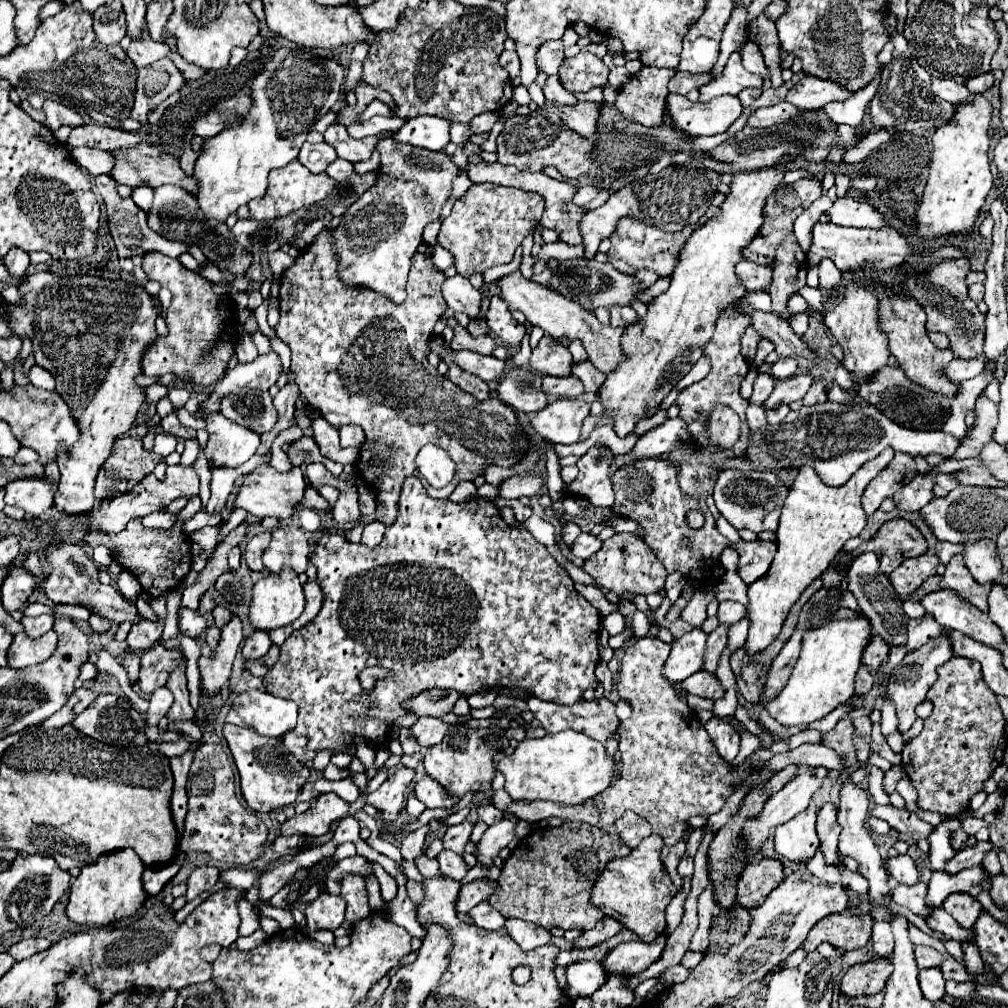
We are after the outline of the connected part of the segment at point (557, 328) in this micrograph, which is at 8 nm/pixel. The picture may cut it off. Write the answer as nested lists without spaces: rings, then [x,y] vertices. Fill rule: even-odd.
[[[520,271],[504,275],[500,281],[496,281],[496,287],[500,291],[500,297],[506,299],[506,303],[512,309],[522,311],[530,325],[542,327],[548,335],[552,335],[558,341],[560,341],[560,337],[568,337],[570,341],[580,339],[584,343],[586,351],[588,351],[588,359],[594,363],[594,367],[598,371],[602,371],[604,375],[610,375],[610,373],[616,371],[616,367],[622,359],[622,347],[620,347],[622,329],[602,327],[592,311],[586,311],[582,305],[572,303],[572,299],[566,299],[564,295],[560,295],[558,291],[554,291],[550,287],[544,287],[536,281],[524,279]],[[560,305],[562,305],[562,311],[558,311]]]

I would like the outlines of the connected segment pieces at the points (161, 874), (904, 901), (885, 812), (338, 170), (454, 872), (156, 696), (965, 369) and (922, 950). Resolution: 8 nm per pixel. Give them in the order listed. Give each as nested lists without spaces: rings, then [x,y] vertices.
[[[180,855],[180,863],[176,863],[176,867],[164,867],[164,871],[144,871],[142,881],[148,897],[156,897],[166,887],[166,883],[178,873],[182,861],[184,861],[184,855]]]
[[[916,883],[912,887],[908,885],[898,885],[892,891],[892,897],[898,905],[908,907],[912,913],[928,919],[934,913],[934,907],[926,903],[926,893],[928,893],[928,883]]]
[[[872,805],[872,815],[878,819],[884,819],[890,823],[890,827],[894,827],[898,833],[910,837],[914,843],[918,843],[920,839],[928,839],[930,833],[934,831],[934,825],[924,823],[922,819],[916,817],[916,813],[906,813],[902,809],[894,809],[894,807],[880,807],[880,805]]]
[[[336,159],[334,163],[328,165],[328,171],[326,171],[334,181],[346,181],[350,175],[354,175],[354,165],[348,163],[348,161],[342,161],[342,159]]]
[[[442,851],[438,855],[438,863],[440,863],[440,871],[442,875],[454,879],[454,881],[462,881],[464,875],[468,873],[468,865],[464,863],[464,857],[458,855],[458,853],[452,853],[452,851]]]
[[[160,687],[150,697],[150,707],[146,711],[146,735],[148,739],[158,739],[158,721],[168,713],[168,709],[174,703],[174,695],[168,687]]]
[[[978,357],[972,361],[952,359],[952,363],[948,363],[948,367],[944,369],[944,375],[948,375],[948,379],[952,379],[954,383],[962,383],[966,379],[976,377],[982,369],[984,369],[984,357]]]
[[[918,945],[916,949],[916,963],[920,963],[920,969],[926,969],[926,967],[938,967],[948,953],[940,953],[932,947],[926,947],[926,945]]]

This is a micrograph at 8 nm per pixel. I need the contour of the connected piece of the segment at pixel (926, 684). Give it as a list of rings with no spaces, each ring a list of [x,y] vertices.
[[[944,633],[944,635],[936,637],[936,639],[932,639],[930,643],[926,643],[924,647],[920,647],[920,649],[916,649],[916,651],[908,653],[908,655],[902,659],[902,663],[894,667],[894,673],[892,673],[892,679],[890,679],[890,683],[888,683],[888,689],[890,689],[890,699],[894,699],[894,703],[896,703],[896,713],[898,713],[898,721],[900,721],[900,725],[898,725],[900,733],[904,733],[904,731],[908,731],[908,729],[912,727],[912,723],[916,721],[916,711],[914,711],[914,709],[916,709],[920,703],[924,703],[928,689],[930,689],[930,687],[936,683],[936,679],[938,679],[938,671],[936,671],[936,669],[938,669],[940,665],[944,665],[946,661],[950,661],[952,657],[954,657],[952,641],[950,641],[950,637]]]

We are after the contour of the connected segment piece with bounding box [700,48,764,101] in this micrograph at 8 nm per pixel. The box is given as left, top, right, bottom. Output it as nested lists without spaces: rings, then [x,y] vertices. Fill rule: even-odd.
[[[741,48],[732,53],[724,67],[724,73],[714,79],[712,83],[700,87],[700,101],[710,101],[718,95],[738,95],[742,89],[746,87],[762,87],[764,79],[756,73],[750,73],[744,69],[742,61],[740,61]]]

